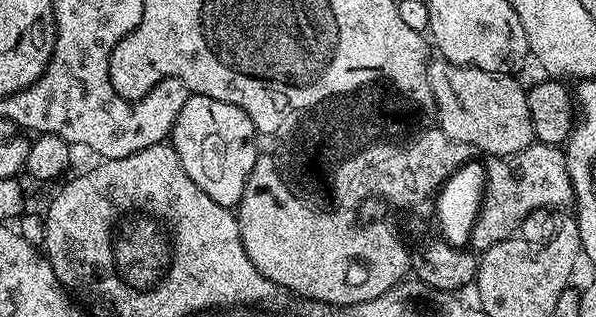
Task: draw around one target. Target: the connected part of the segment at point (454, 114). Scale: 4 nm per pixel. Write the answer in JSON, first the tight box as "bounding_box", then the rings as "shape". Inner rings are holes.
{"bounding_box":[427,59,534,157],"shape":[[[444,59],[429,62],[427,83],[431,83],[431,95],[437,113],[436,124],[459,143],[471,143],[471,147],[481,155],[509,157],[534,144],[531,111],[527,111],[527,89],[516,81],[516,76],[508,73],[488,73],[470,65],[453,65]]]}

